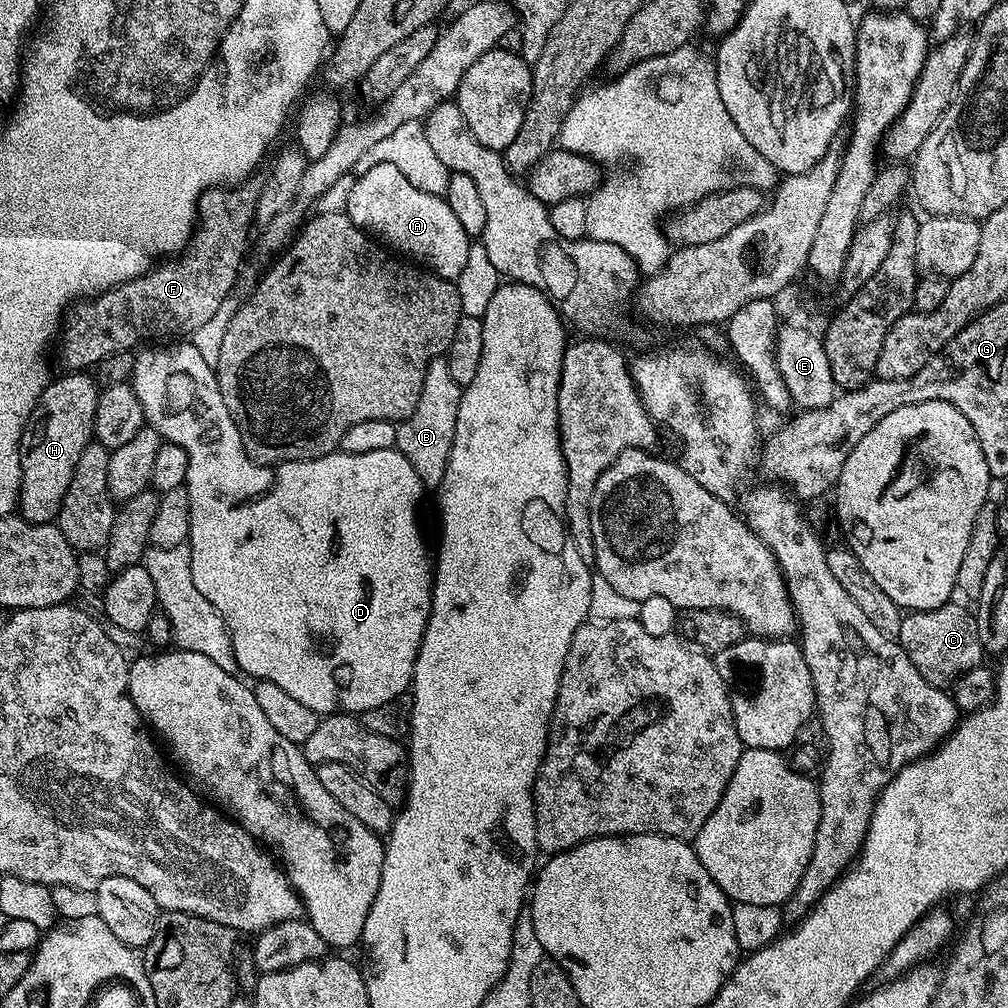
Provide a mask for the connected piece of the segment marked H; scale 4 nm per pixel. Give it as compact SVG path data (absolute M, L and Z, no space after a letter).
M76 370L64 375L68 376L53 379L46 386L20 439L18 512L35 524L50 524L59 517L62 498L66 498L70 478L74 478L74 466L78 466L82 450L94 440L92 431L101 389L87 371Z

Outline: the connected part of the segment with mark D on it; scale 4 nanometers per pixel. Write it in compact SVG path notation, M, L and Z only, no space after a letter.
M168 342L165 344L168 344L165 348L145 347L143 351L136 356L130 383L134 394L138 394L138 402L142 402L142 410L144 411L144 419L147 427L153 428L167 443L177 444L183 450L186 450L186 454L189 455L189 472L186 487L188 497L190 498L190 530L188 531L186 543L190 550L190 570L194 574L194 586L198 586L199 592L202 593L202 598L206 598L206 602L210 602L210 606L214 606L214 610L218 610L218 614L222 614L222 618L226 622L228 633L230 634L232 645L234 646L234 658L236 659L237 669L239 669L245 677L252 676L251 679L253 681L269 680L270 682L274 682L276 686L282 686L282 690L286 690L286 694L290 694L290 698L298 698L298 702L302 702L302 706L310 706L310 710L314 710L318 714L363 714L366 710L374 710L374 706L382 706L383 704L391 704L399 701L399 696L402 695L403 692L405 695L405 693L409 691L412 683L414 662L418 658L418 650L422 646L422 638L426 634L426 626L428 625L430 610L432 609L432 577L434 575L434 564L430 559L430 552L428 556L427 546L424 545L424 536L420 533L420 524L416 521L416 507L420 504L422 485L418 474L414 474L414 466L410 466L410 462L406 462L406 458L401 452L396 451L395 448L391 448L390 450L374 450L370 454L350 454L349 452L337 450L326 454L322 458L314 458L313 460L295 460L294 462L274 464L271 466L267 464L256 464L248 457L246 450L242 446L242 434L238 434L238 426L234 422L234 418L222 398L222 390L218 386L215 368L211 368L211 366L206 364L205 359L202 358L191 342Z

